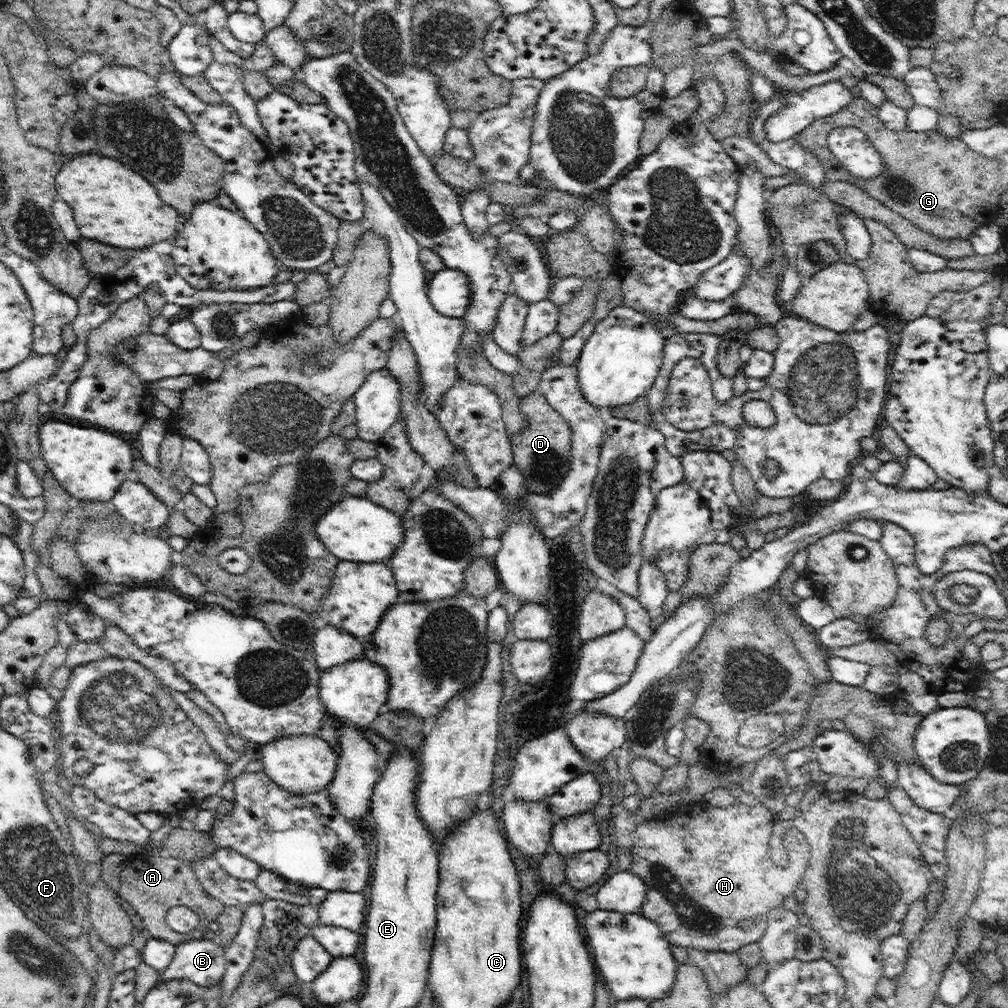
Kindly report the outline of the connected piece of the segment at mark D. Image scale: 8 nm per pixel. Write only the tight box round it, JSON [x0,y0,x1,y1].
[510,389,571,495]

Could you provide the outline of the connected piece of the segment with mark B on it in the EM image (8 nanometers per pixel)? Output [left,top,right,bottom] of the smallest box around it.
[158,939,225,988]

